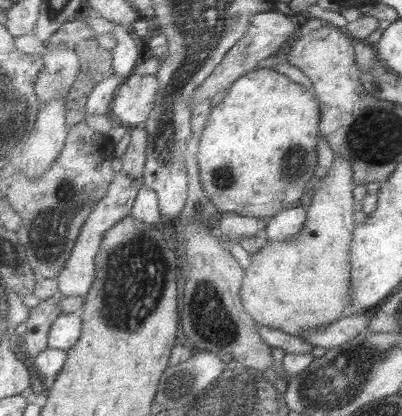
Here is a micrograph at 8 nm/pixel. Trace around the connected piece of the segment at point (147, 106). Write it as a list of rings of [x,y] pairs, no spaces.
[[[133,73],[124,80],[113,95],[112,112],[125,127],[141,127],[151,116],[157,103],[157,92],[161,91],[161,81],[157,75]]]

